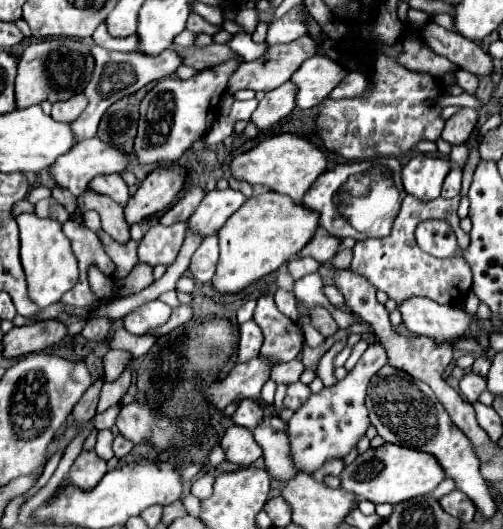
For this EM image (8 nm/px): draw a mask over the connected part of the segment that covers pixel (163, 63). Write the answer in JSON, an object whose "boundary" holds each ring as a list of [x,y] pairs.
{"boundary":[[[92,46],[92,56],[96,60],[96,68],[94,68],[90,84],[84,90],[84,96],[88,98],[88,106],[80,114],[80,118],[76,118],[76,122],[72,122],[72,126],[70,126],[76,142],[96,136],[102,114],[116,100],[120,100],[128,94],[134,94],[136,90],[140,90],[142,86],[146,86],[150,82],[156,82],[164,76],[172,76],[176,72],[176,68],[184,64],[184,58],[176,50],[164,50],[164,54],[160,54],[156,58],[144,58],[144,54],[136,54],[136,52],[110,52],[106,48]]]}

